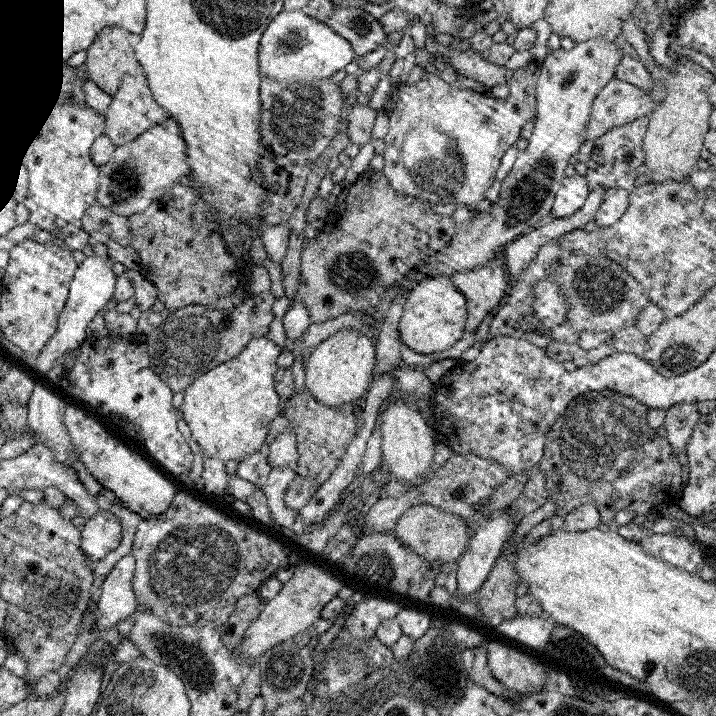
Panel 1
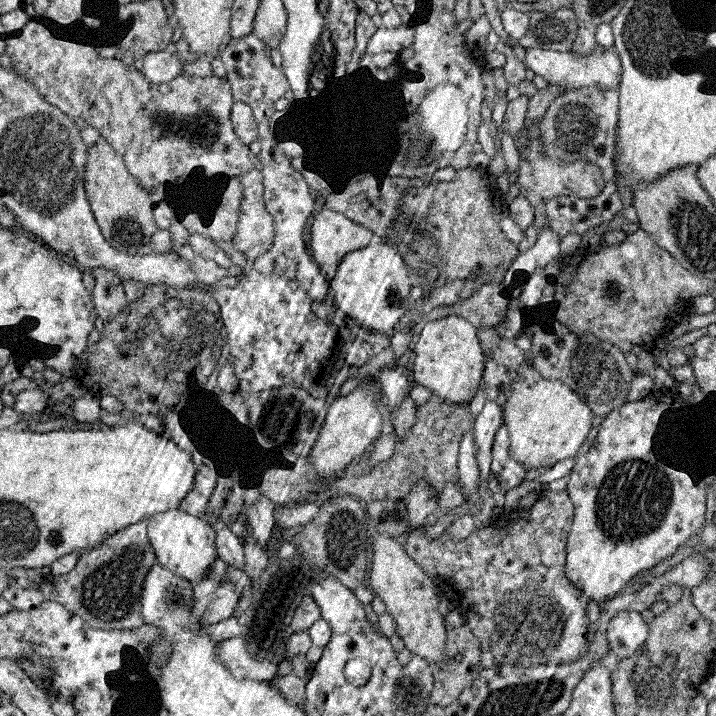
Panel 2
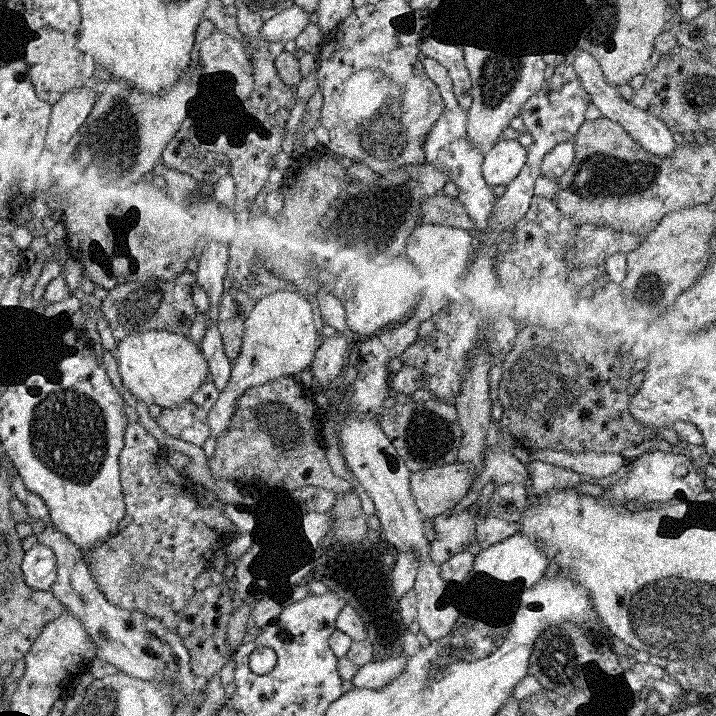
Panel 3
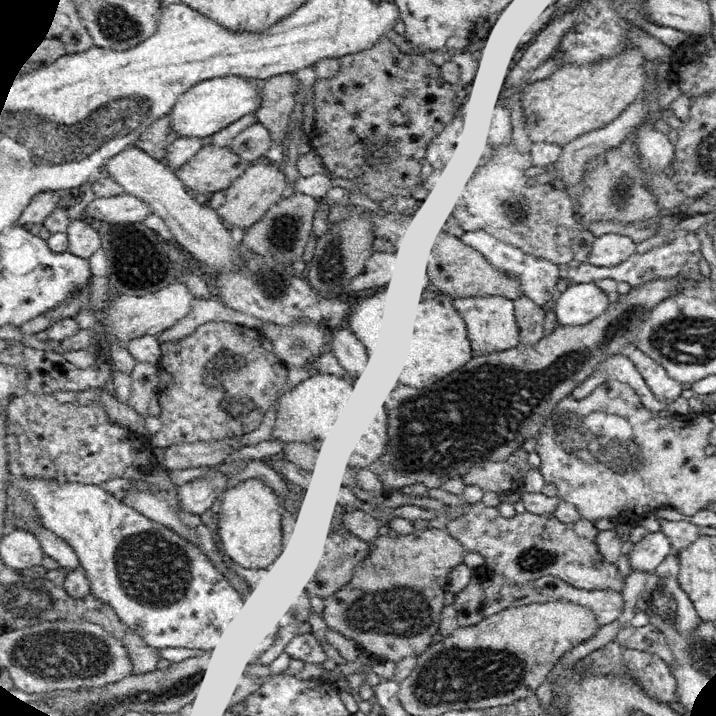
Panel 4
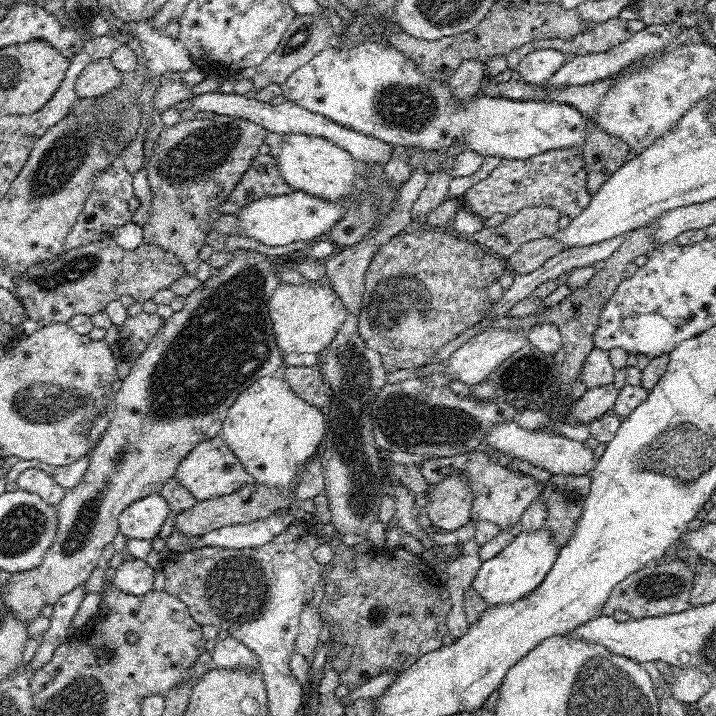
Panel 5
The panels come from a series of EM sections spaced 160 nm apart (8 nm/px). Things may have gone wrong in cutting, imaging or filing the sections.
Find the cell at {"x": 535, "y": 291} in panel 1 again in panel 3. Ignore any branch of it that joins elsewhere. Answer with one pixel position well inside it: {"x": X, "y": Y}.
{"x": 532, "y": 270}

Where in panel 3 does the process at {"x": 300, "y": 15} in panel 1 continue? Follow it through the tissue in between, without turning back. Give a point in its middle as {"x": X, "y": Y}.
{"x": 283, "y": 27}

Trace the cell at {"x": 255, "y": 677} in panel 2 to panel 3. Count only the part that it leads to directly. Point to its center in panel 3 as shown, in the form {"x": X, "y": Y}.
{"x": 378, "y": 674}

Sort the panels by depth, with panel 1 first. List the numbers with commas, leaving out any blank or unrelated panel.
1, 2, 3, 4, 5

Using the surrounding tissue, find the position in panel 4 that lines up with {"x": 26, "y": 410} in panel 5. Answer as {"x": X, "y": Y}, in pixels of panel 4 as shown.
{"x": 642, "y": 448}

